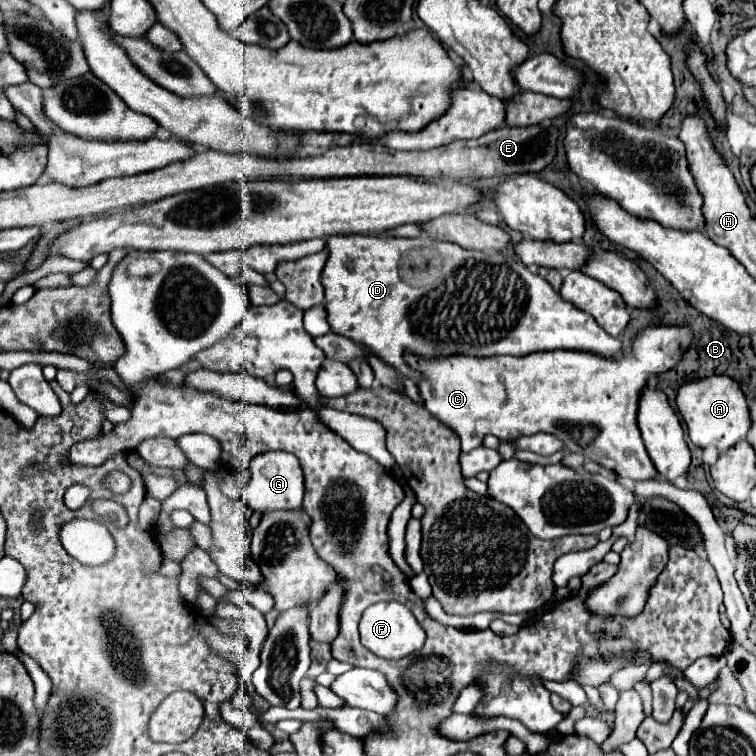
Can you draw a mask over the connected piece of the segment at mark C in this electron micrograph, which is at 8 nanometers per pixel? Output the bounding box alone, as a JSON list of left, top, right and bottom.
[407,324,693,480]

